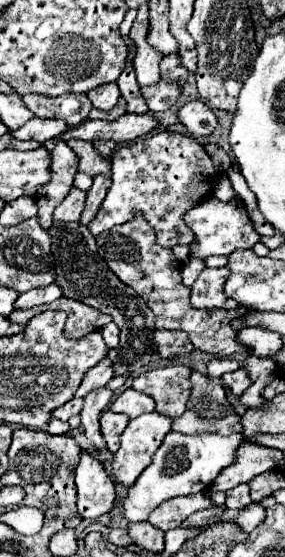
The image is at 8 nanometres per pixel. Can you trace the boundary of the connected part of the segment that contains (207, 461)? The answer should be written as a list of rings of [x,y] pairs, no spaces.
[[[170,431],[158,451],[152,457],[152,463],[140,477],[134,481],[132,489],[128,489],[126,499],[122,501],[124,517],[130,523],[140,523],[148,517],[148,513],[160,505],[164,499],[176,497],[176,495],[194,495],[208,491],[214,483],[214,479],[234,463],[236,449],[244,443],[242,435],[184,435]]]

